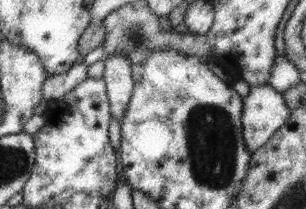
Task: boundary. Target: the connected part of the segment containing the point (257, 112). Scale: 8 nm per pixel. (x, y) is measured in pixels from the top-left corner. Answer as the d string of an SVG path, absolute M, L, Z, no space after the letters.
M269 83L250 87L242 116L244 139L250 152L268 144L290 117L290 107L282 95Z

